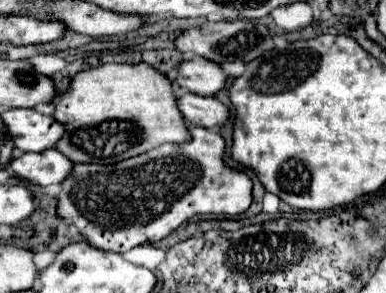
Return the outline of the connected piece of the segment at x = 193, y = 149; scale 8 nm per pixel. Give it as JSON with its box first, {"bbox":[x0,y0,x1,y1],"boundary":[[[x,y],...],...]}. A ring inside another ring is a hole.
{"bbox":[57,125,251,253],"boundary":[[[189,125],[189,131],[191,131],[191,139],[181,143],[181,145],[159,145],[159,147],[143,153],[143,155],[119,161],[115,165],[93,165],[93,163],[91,165],[73,165],[69,177],[61,183],[61,191],[57,195],[57,217],[67,219],[71,225],[75,225],[79,229],[79,233],[85,237],[85,241],[95,245],[97,249],[125,253],[125,251],[131,251],[133,247],[139,247],[139,245],[145,245],[145,243],[157,243],[157,241],[165,239],[179,225],[187,223],[195,215],[209,215],[209,213],[215,213],[215,215],[241,215],[241,213],[245,213],[249,209],[249,205],[251,205],[251,179],[243,171],[229,169],[223,163],[223,155],[225,155],[225,141],[223,141],[223,137],[219,133],[215,133],[215,131],[209,131],[205,127],[195,127],[195,125]]]}

